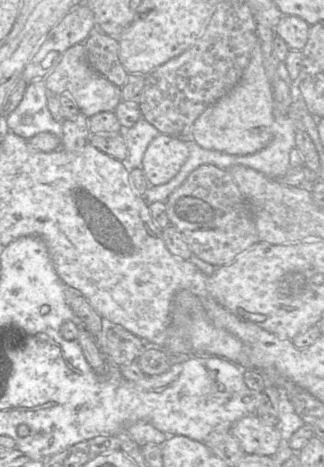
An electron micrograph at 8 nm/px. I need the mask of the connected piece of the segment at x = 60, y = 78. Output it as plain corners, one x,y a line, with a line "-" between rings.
83,43
75,44
64,52
55,69
44,78
44,83
50,94
69,95
87,118
100,112
112,112
122,101
121,88
97,73
89,65

